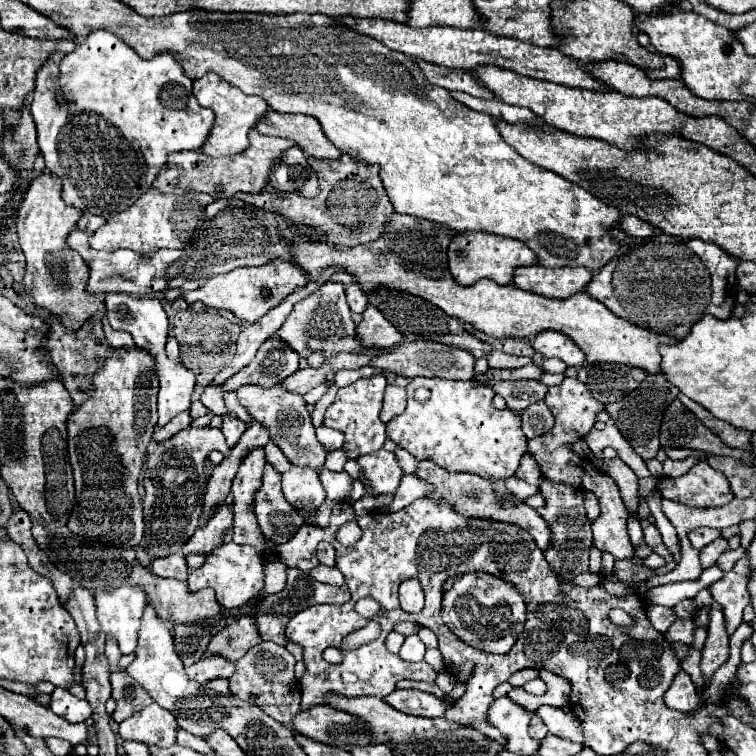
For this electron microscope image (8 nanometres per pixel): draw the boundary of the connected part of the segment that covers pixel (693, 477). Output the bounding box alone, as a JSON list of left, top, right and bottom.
[656,461,733,507]

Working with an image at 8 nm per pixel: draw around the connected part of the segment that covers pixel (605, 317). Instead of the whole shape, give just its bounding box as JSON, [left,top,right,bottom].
[291,213,679,373]

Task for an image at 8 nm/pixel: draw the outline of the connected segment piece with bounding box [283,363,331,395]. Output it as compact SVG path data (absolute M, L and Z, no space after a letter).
M323 363L321 367L305 367L305 369L299 369L295 371L295 375L289 375L283 385L289 389L289 391L295 391L299 395L305 395L307 391L311 391L313 387L317 387L319 383L325 381L327 373L329 373L331 365L329 363Z

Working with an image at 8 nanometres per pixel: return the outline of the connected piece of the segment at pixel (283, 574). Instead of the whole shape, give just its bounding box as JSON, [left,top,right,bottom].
[259,559,287,597]

